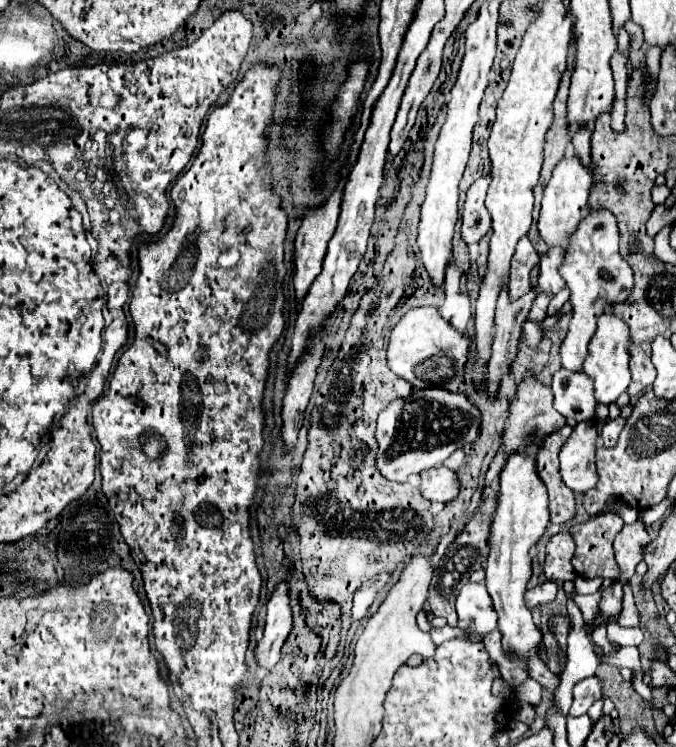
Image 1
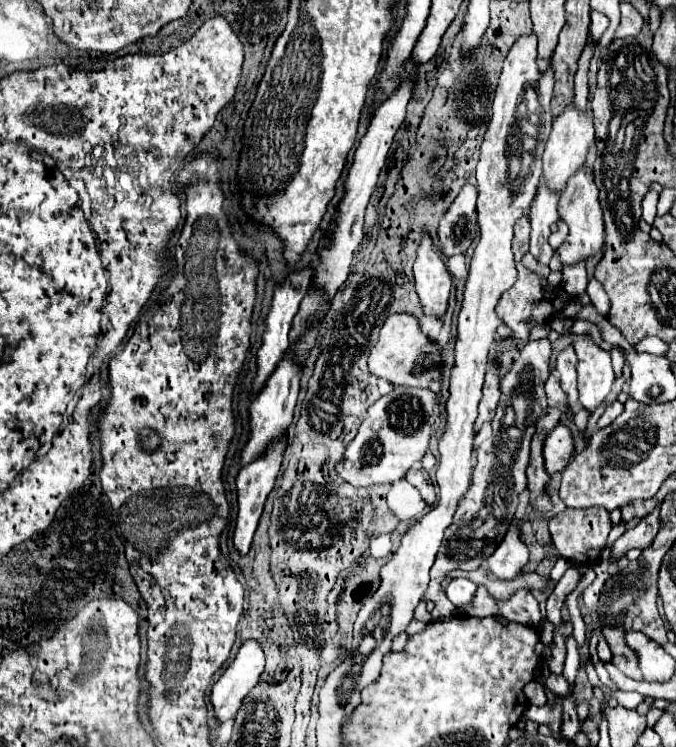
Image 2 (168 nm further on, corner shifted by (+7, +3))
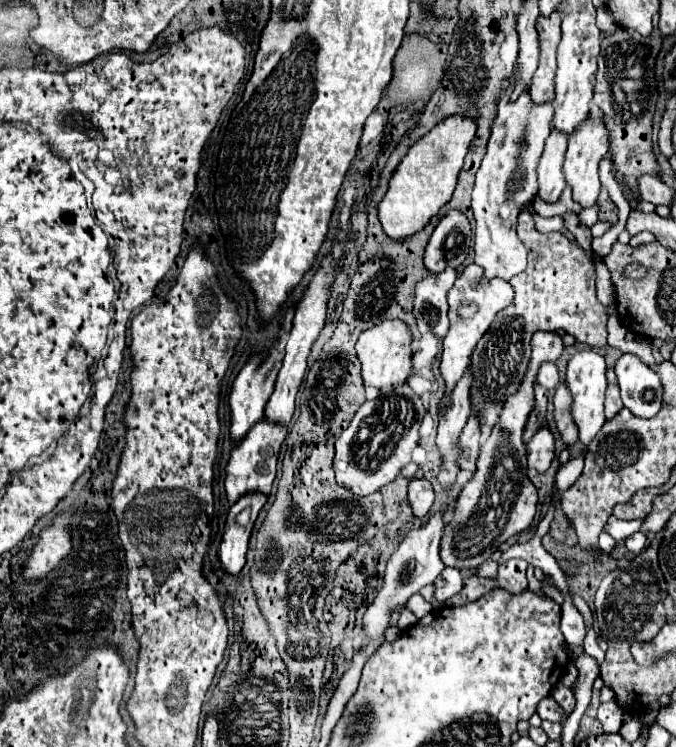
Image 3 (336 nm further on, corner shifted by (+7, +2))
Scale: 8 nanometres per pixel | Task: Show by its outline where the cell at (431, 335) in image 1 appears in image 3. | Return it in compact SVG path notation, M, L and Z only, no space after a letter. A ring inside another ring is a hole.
M384 320L382 324L362 332L356 342L356 352L362 362L362 378L366 386L388 388L404 384L412 374L412 334L402 320Z

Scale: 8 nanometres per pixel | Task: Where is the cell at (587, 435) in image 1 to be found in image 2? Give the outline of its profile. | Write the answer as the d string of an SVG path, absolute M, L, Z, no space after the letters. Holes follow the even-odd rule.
M556 425L544 439L542 457L544 457L544 469L548 475L558 475L566 469L566 465L572 461L574 441L570 435L570 429L566 425Z

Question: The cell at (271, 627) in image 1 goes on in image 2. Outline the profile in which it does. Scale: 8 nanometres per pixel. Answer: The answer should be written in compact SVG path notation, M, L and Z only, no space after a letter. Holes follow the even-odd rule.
M246 641L240 647L236 659L214 683L210 693L210 703L214 705L218 725L236 715L242 699L258 683L258 677L264 671L264 663L264 653L256 641Z

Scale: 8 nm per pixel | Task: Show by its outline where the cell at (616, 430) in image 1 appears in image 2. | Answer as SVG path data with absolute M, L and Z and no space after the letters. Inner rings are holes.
M618 399L612 401L612 403L608 403L606 409L604 409L604 413L602 413L602 417L598 419L598 427L606 427L606 425L610 425L610 423L622 413L622 409L624 409L624 405L622 405Z

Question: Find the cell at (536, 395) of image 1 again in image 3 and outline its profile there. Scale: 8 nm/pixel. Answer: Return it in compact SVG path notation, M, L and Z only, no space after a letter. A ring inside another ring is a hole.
M538 332L532 338L532 358L524 380L516 394L512 394L500 412L498 424L492 428L488 440L480 448L480 458L476 464L476 472L472 480L462 488L454 516L444 530L444 538L440 544L440 558L444 566L466 570L478 568L486 562L500 544L508 542L514 534L526 530L536 514L538 494L534 484L526 476L526 444L522 440L526 422L530 412L534 410L534 382L540 366L544 362L556 362L562 354L562 338L554 332Z

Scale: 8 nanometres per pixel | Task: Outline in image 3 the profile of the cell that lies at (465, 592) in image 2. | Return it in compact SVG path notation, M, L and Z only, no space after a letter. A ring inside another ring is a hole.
M444 568L434 582L434 596L438 602L446 602L464 588L464 578L456 568Z

